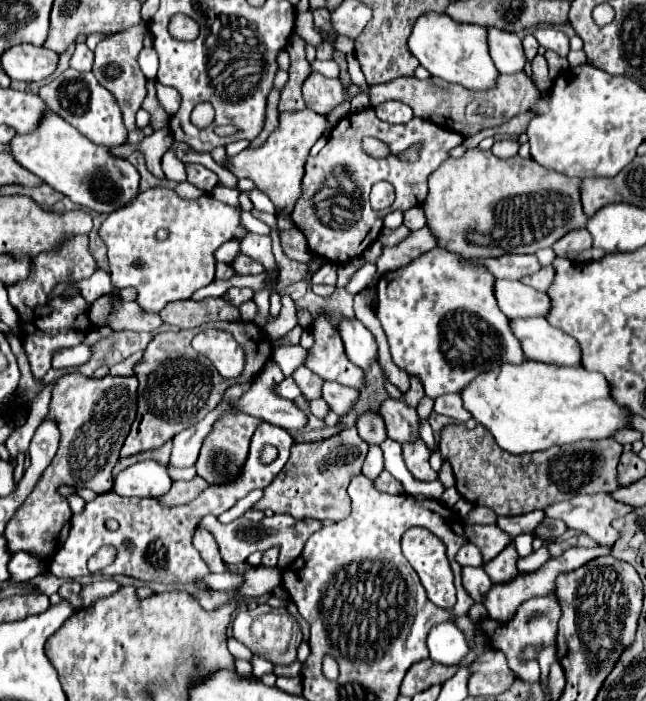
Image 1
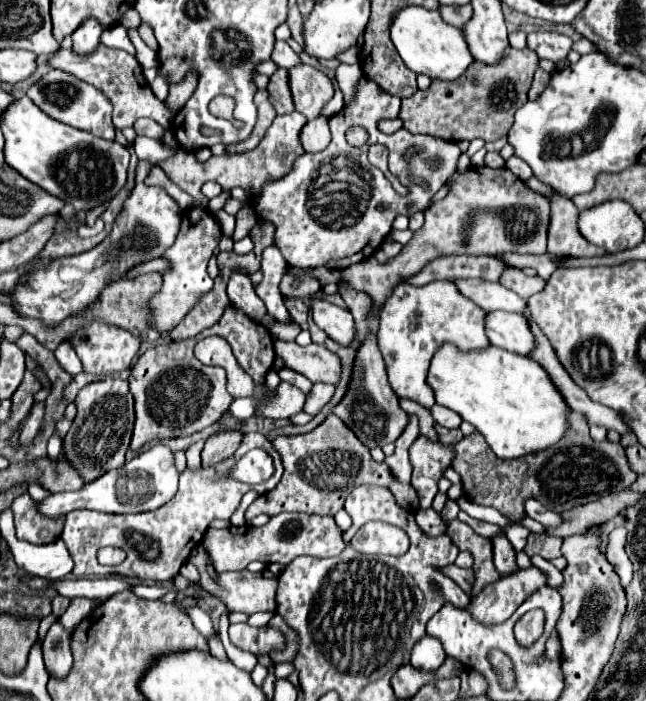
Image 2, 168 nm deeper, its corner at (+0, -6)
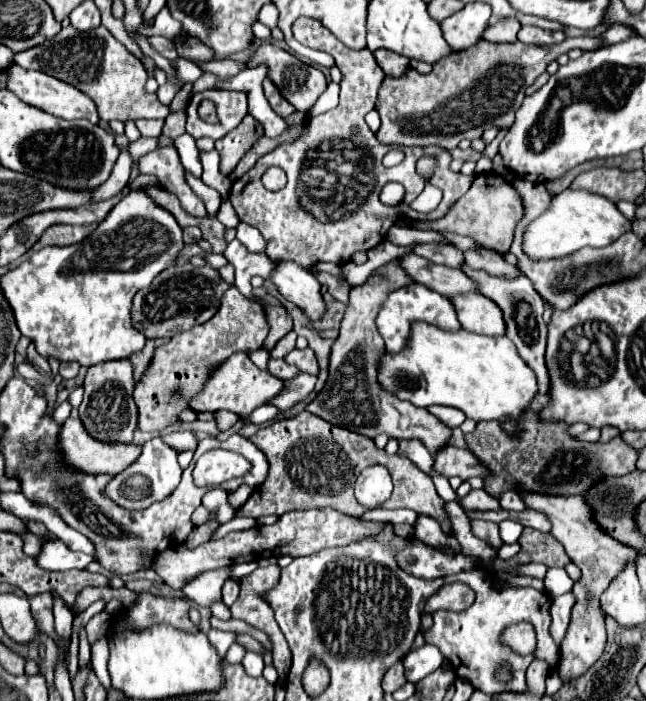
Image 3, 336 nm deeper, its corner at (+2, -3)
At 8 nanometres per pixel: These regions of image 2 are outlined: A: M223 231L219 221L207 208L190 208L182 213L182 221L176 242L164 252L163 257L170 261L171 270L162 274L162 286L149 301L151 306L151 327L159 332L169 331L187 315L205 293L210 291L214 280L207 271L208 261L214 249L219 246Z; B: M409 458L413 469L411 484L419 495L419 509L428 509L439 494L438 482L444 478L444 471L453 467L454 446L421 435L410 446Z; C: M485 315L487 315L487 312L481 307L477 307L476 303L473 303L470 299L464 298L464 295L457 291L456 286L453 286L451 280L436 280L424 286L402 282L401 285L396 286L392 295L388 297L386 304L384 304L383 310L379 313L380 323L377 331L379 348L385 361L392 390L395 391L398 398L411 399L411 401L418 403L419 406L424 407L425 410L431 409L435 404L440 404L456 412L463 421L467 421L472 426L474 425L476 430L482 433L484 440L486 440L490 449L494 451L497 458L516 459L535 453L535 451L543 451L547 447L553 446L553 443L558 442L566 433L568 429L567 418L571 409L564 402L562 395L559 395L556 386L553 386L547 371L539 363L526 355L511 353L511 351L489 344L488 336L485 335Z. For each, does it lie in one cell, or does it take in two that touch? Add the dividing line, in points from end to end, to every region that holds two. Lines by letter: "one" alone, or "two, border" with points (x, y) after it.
A: one
B: one
C: two, border (489, 345), (462, 350), (451, 342), (444, 342), (435, 349), (425, 378), (435, 403)

